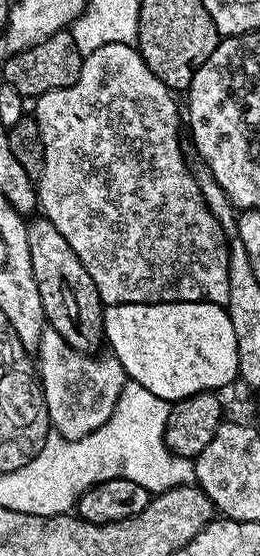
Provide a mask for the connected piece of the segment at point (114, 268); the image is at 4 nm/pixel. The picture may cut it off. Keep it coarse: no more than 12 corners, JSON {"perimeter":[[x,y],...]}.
{"perimeter":[[136,45],[36,99],[44,217],[105,306],[229,304]]}

